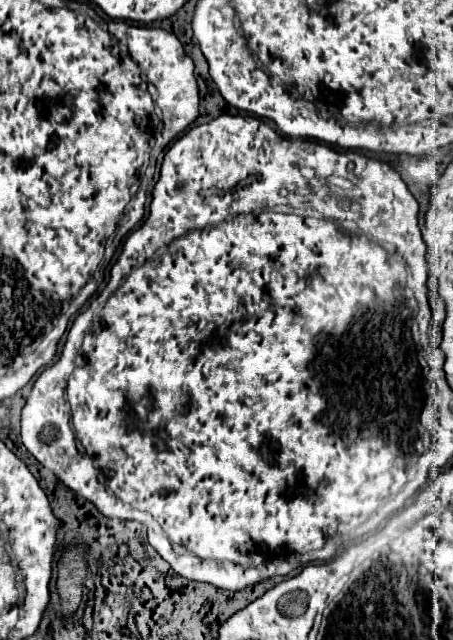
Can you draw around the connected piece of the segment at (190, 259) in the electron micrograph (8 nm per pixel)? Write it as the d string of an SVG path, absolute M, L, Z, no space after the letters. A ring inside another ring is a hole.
M222 114L216 120L190 128L168 148L160 168L160 178L152 190L150 212L142 226L128 234L122 252L112 266L106 288L96 300L92 300L88 310L78 314L74 320L60 358L36 378L26 406L22 408L22 444L70 490L92 502L100 514L144 524L152 548L188 580L208 582L224 590L242 590L272 576L286 576L308 562L330 560L334 552L314 552L326 548L328 542L334 546L346 544L344 540L348 532L350 540L354 540L356 536L376 530L386 516L402 508L416 492L414 484L408 484L406 476L420 454L416 450L416 442L420 438L420 412L426 402L426 364L424 360L420 364L422 344L414 320L416 300L406 284L406 270L402 270L402 262L398 262L394 254L386 254L386 246L378 244L396 246L402 260L410 258L410 252L426 252L426 244L418 228L418 214L414 214L414 196L402 182L400 174L386 162L360 152L336 152L314 140L282 136L254 116L244 118ZM320 170L330 172L320 176ZM256 208L275 208L277 212L254 212ZM78 350L80 360L74 366Z

